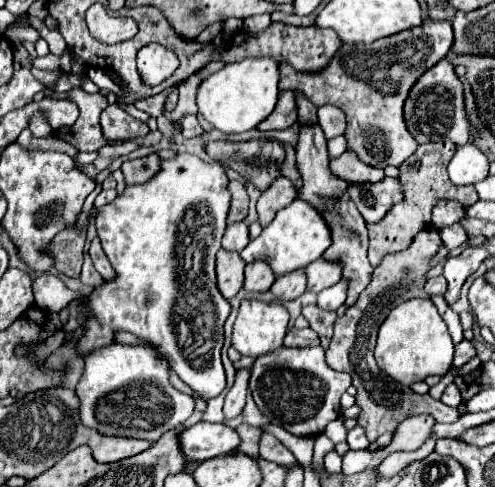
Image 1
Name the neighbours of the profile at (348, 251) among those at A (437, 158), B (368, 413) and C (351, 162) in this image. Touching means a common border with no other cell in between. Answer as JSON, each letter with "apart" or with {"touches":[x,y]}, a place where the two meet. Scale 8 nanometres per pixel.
{"A":{"touches":[368,246]},"B":{"touches":[364,289]},"C":{"touches":[335,174]}}

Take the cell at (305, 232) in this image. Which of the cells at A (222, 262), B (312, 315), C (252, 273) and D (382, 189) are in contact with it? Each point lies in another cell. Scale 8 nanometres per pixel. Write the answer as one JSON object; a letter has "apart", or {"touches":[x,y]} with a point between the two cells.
{"A":{"touches":[242,257]},"B":"apart","C":{"touches":[267,265]},"D":"apart"}

